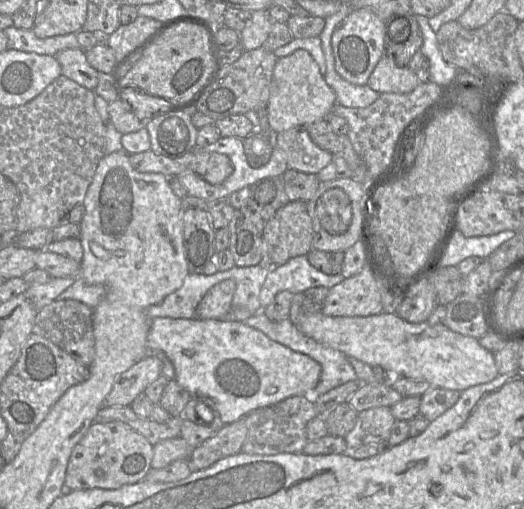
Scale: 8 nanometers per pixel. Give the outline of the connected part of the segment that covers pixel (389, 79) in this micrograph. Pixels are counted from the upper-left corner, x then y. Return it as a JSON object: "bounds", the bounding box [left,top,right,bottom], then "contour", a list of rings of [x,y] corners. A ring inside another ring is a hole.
{"bounds":[367,44,419,94],"contour":[[[384,44],[384,54],[381,57],[381,59],[379,60],[379,62],[377,63],[375,69],[373,70],[373,72],[371,73],[368,81],[367,81],[367,85],[374,91],[382,94],[382,93],[409,93],[411,91],[413,91],[418,85],[419,85],[419,80],[416,77],[416,73],[413,72],[412,70],[409,69],[409,67],[399,67],[397,66],[391,59],[389,59],[386,55],[385,55],[385,44]]]}

